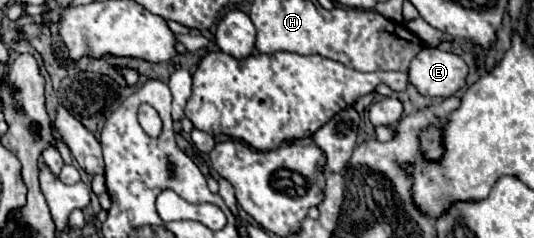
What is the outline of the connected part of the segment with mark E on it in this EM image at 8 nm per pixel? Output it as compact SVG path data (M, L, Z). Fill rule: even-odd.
M422 48L410 64L410 84L432 98L448 98L462 90L466 76L468 64L460 56L438 48Z

